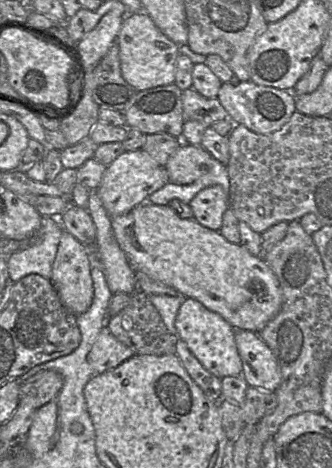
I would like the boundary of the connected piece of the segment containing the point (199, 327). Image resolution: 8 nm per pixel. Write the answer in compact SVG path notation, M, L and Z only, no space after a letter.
M186 297L175 319L176 334L184 341L202 366L216 377L242 375L242 361L235 343L235 329L218 313Z

